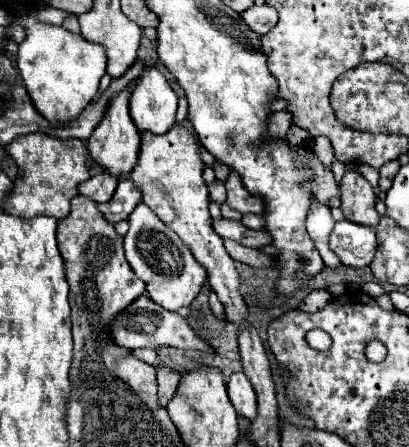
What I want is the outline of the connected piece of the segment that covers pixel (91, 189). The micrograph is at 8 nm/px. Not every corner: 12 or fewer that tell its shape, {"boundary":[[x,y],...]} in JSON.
{"boundary":[[110,172],[80,184],[80,194],[94,202],[114,196],[118,178]]}

